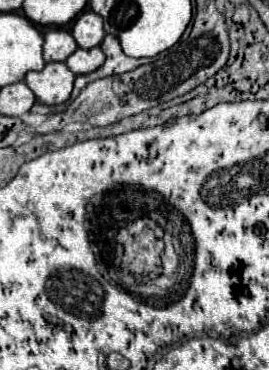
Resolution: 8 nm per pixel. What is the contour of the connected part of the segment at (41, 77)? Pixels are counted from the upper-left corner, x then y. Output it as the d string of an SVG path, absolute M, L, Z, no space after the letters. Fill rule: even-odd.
M47 63L43 71L31 71L25 77L27 87L43 105L61 105L71 97L75 75L65 63Z

